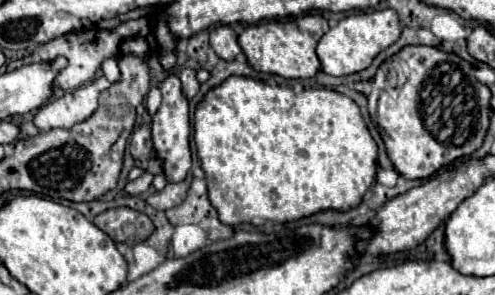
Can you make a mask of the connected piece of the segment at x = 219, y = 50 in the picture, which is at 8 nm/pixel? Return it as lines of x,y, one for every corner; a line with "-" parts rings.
222,25
222,27
216,27
210,31
210,47
216,51
216,55
224,61
232,61
240,55
240,45
238,45
238,39
236,39
236,33

